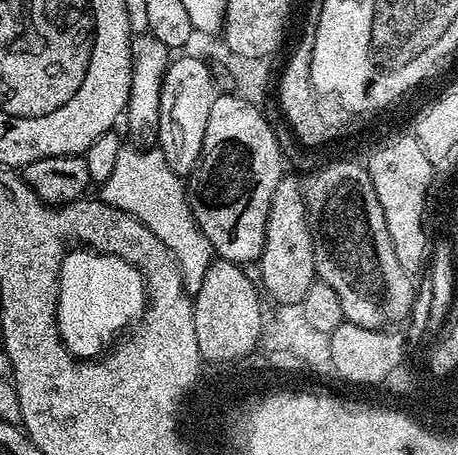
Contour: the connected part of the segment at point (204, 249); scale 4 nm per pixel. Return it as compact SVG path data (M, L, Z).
M124 147L117 155L113 175L101 182L101 199L106 205L133 215L164 245L179 265L183 286L193 295L201 287L203 276L213 260L209 239L195 222L191 204L187 202L184 178L173 173L158 147Z

